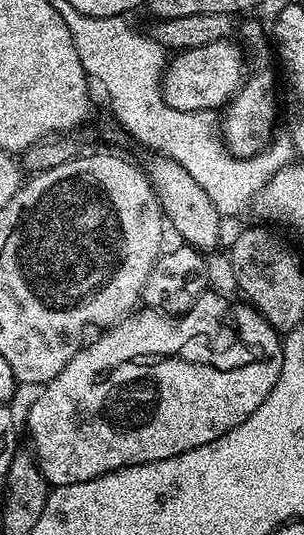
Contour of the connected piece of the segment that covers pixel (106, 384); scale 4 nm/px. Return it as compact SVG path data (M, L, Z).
M208 293L196 300L195 305L185 315L179 316L177 327L160 327L161 316L151 309L137 309L124 316L123 319L111 324L107 329L101 330L100 335L92 344L81 346L76 356L64 366L62 373L58 373L55 379L43 384L40 396L28 407L28 431L32 434L32 443L35 458L38 460L39 469L52 487L62 485L74 485L82 481L90 481L99 475L105 475L111 471L117 471L123 467L133 467L143 463L162 461L166 457L174 457L178 453L186 453L190 449L198 449L198 445L206 445L222 433L234 429L274 389L278 381L278 373L282 369L284 360L284 344L281 332L275 331L261 316L259 311L247 301L222 300L219 296Z

